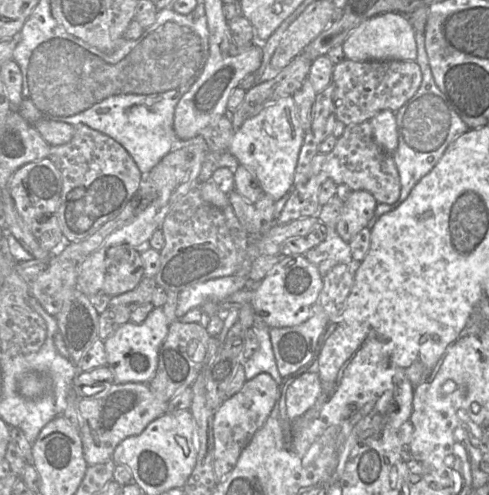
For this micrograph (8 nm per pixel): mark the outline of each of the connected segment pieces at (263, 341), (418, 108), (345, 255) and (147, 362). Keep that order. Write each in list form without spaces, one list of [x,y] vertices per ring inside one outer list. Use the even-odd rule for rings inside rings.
[[[254,321],[250,329],[258,339],[259,348],[242,364],[246,380],[251,380],[260,373],[268,373],[274,378],[278,385],[282,384],[283,377],[280,375],[277,368],[269,336],[269,327],[258,328],[256,326],[256,321]]]
[[[416,33],[416,63],[422,71],[422,82],[417,92],[399,110],[395,111],[398,147],[391,154],[400,176],[401,195],[394,204],[378,203],[375,218],[392,211],[410,194],[417,182],[427,175],[439,162],[448,146],[459,136],[468,132],[469,127],[447,102],[444,94],[437,87],[425,50],[424,33]]]
[[[326,227],[324,241],[308,250],[304,256],[316,264],[322,276],[326,275],[338,264],[351,264],[356,262],[352,258],[349,243],[335,230],[335,227]]]
[[[157,307],[153,308],[142,323],[127,322],[104,340],[106,366],[114,373],[115,382],[149,384],[156,374],[159,351],[167,337],[169,324],[162,307]]]

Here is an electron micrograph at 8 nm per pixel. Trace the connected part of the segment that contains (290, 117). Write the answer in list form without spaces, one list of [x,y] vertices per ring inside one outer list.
[[[292,96],[283,97],[235,130],[226,151],[234,156],[240,165],[251,170],[264,193],[277,201],[288,194],[294,185],[304,134]]]

